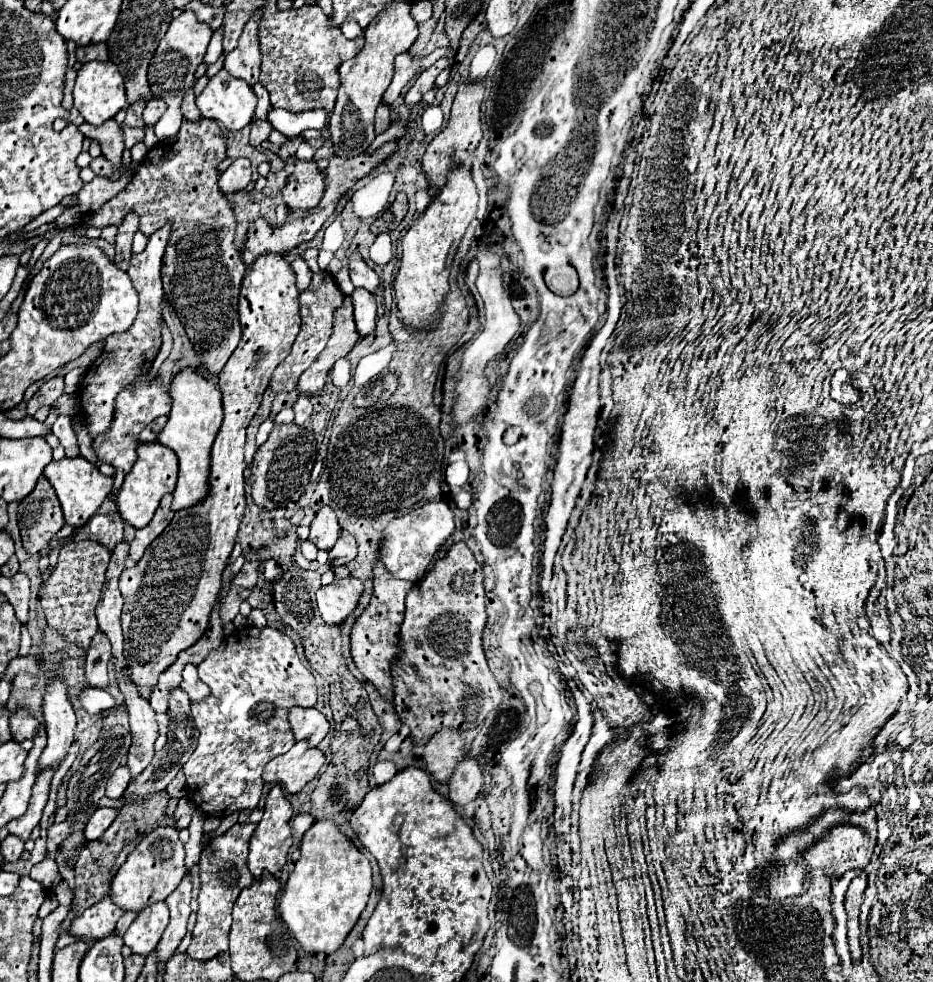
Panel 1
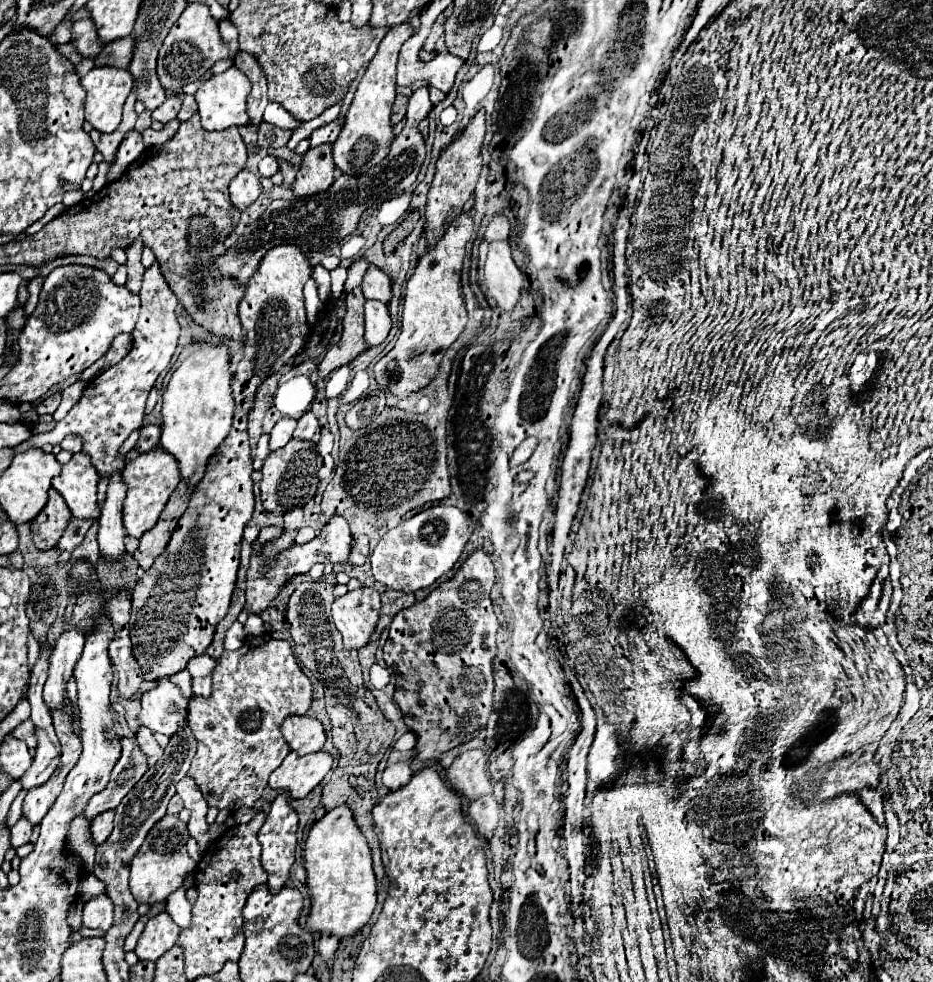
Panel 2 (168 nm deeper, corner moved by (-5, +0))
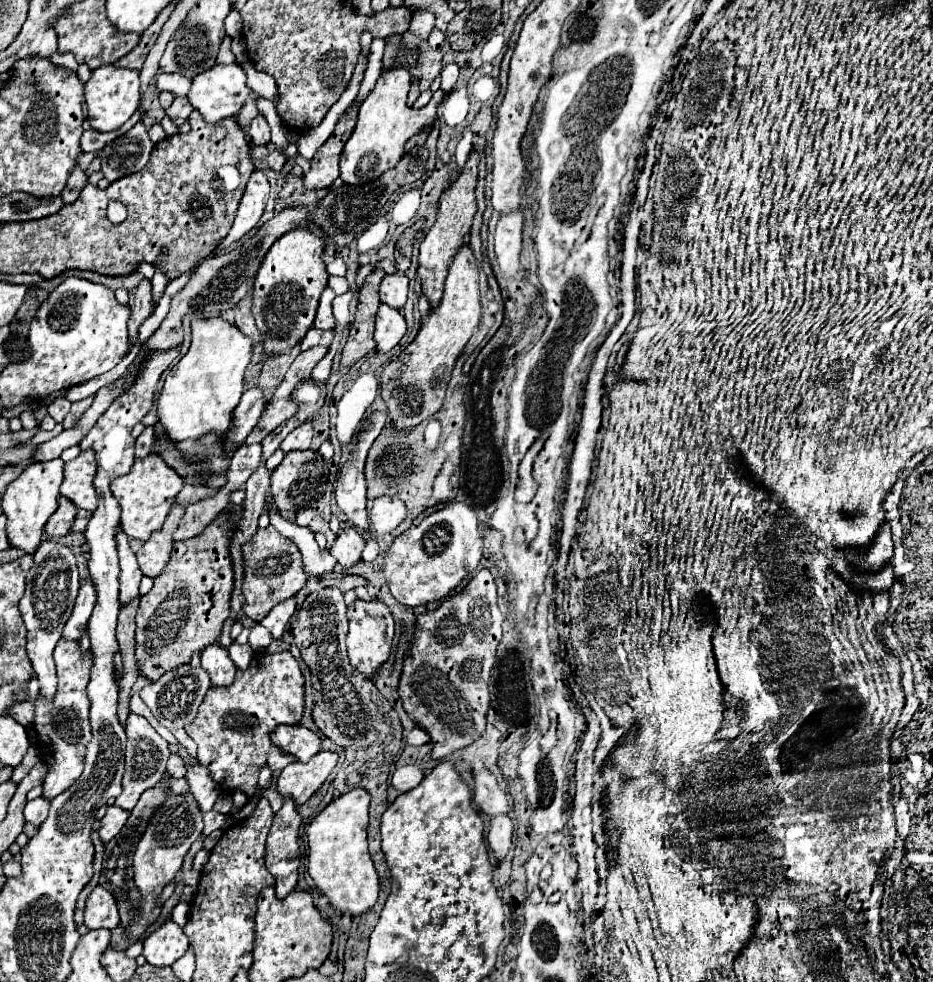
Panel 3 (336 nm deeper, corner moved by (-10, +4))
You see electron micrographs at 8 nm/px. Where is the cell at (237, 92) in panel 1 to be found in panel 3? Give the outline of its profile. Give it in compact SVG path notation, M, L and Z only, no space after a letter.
M231 63L231 65L215 65L209 71L199 73L193 79L193 85L191 85L187 97L207 123L217 123L221 119L235 117L249 95L251 95L251 89L247 87L247 75L245 75L243 67L237 63Z

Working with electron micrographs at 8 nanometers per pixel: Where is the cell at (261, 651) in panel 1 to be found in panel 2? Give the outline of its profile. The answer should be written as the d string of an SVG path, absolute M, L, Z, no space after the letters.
M268 635L248 637L238 651L224 651L214 671L214 687L210 697L192 697L188 703L188 727L198 741L196 757L190 765L190 775L200 787L210 807L236 811L240 807L254 807L254 801L262 797L262 789L268 785L268 777L278 769L284 757L290 753L288 743L280 733L280 725L290 715L304 715L312 703L310 679L302 673L294 659L292 645L288 641L276 641Z

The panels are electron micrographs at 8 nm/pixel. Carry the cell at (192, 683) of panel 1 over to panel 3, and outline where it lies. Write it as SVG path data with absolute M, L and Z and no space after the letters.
M217 643L207 647L201 653L201 665L203 669L209 673L211 679L211 687L219 687L219 685L231 685L233 683L233 675L235 675L235 663L231 661L229 653L225 649L221 649Z

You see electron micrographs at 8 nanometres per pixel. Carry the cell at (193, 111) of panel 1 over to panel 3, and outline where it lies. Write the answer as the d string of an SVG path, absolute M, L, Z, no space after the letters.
M177 97L177 99L171 103L171 107L167 107L165 111L167 111L167 115L169 115L171 119L177 119L177 117L187 119L189 113L193 111L193 107L191 107L191 103L189 103L187 97Z

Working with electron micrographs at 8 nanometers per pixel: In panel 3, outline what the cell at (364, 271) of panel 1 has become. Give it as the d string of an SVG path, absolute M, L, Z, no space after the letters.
M393 273L393 275L385 275L383 283L379 287L379 297L381 303L387 303L395 309L401 309L407 301L407 289L409 289L409 281L405 277L405 273Z

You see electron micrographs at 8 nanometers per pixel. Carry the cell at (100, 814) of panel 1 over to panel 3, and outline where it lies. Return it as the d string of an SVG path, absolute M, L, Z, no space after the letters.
M115 805L107 807L107 813L103 815L101 827L99 827L99 837L101 837L101 841L103 841L103 843L111 841L111 839L121 831L121 827L123 827L125 821L127 821L127 817L129 817L129 811L119 809L119 807L115 807Z

